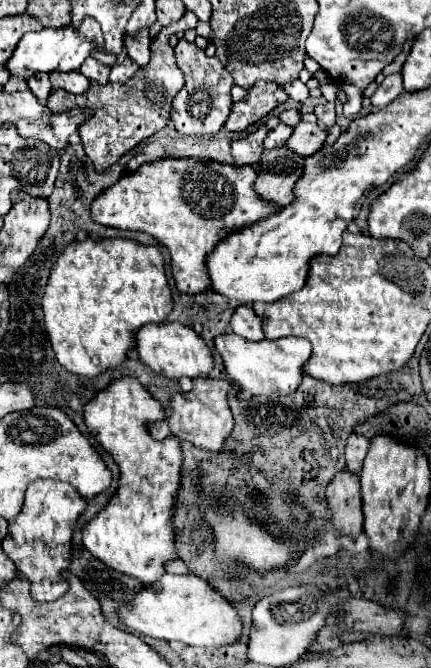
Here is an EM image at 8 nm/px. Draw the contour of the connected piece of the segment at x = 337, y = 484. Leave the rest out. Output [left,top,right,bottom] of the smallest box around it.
[327,470,363,536]

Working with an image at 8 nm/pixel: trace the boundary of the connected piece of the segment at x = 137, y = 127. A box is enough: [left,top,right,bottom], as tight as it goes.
[79,10,197,172]

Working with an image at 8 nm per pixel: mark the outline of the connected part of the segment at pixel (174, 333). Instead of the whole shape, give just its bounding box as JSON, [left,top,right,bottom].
[137,322,215,380]

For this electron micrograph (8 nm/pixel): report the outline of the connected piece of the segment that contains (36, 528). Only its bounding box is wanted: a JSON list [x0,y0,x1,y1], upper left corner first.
[1,480,87,602]

